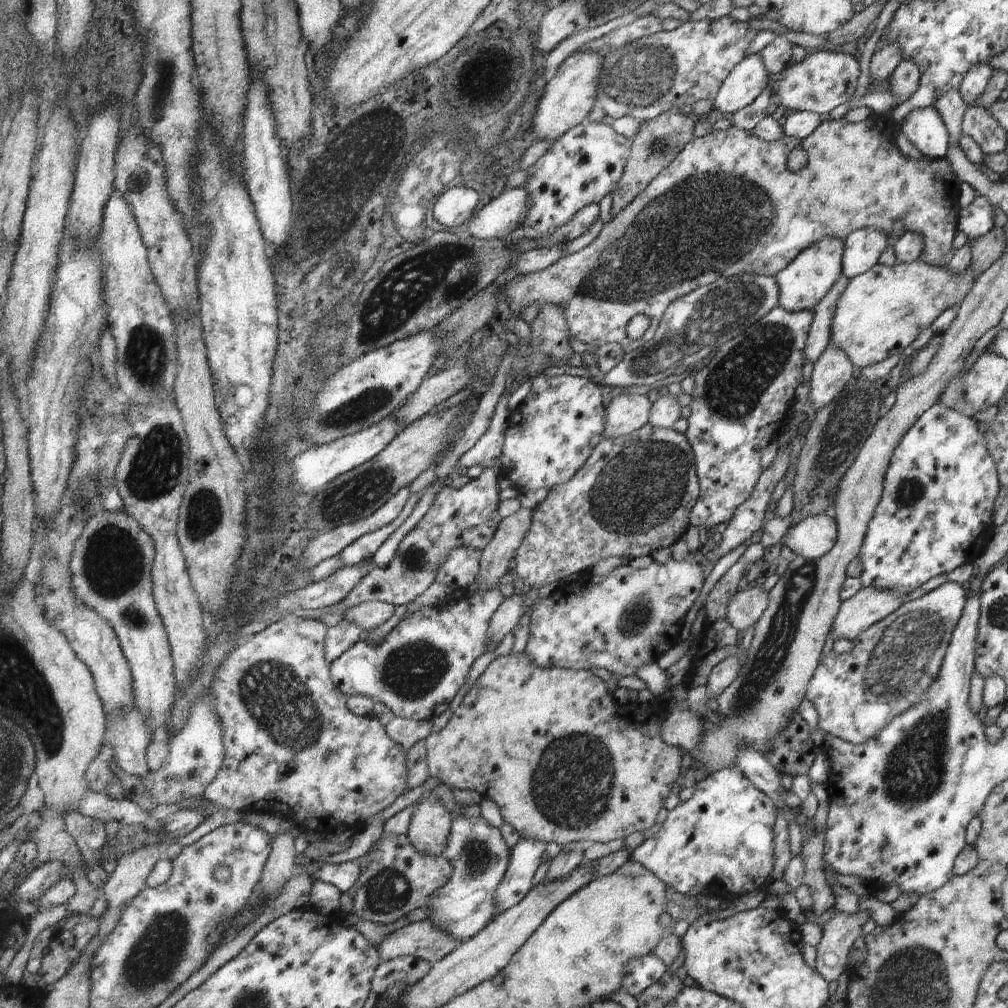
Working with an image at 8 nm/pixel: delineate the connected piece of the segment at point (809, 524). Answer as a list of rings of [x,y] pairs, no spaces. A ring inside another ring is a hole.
[[[830,513],[807,516],[789,527],[782,537],[782,546],[787,546],[797,557],[813,560],[823,556],[836,541],[836,524]]]

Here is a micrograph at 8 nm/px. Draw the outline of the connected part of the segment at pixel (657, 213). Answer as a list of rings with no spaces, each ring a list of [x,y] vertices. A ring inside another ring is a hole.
[[[872,112],[865,120],[857,123],[847,122],[843,117],[837,120],[828,119],[821,121],[821,124],[804,139],[794,139],[783,135],[783,138],[777,140],[777,142],[765,142],[751,131],[744,131],[733,126],[720,131],[713,129],[706,136],[695,138],[694,141],[691,141],[683,149],[683,152],[673,161],[673,164],[651,182],[649,188],[641,196],[635,198],[627,206],[627,210],[623,210],[619,216],[615,216],[615,218],[603,224],[601,232],[591,244],[580,251],[565,256],[561,262],[553,264],[547,270],[531,274],[525,273],[524,275],[509,274],[506,278],[503,278],[504,285],[502,285],[501,290],[504,299],[506,299],[505,311],[519,310],[519,308],[531,306],[531,304],[538,304],[540,307],[545,304],[563,306],[563,310],[565,310],[563,314],[566,315],[572,336],[575,339],[590,344],[594,348],[611,343],[620,344],[623,350],[629,353],[643,348],[643,346],[654,340],[655,333],[662,324],[663,315],[667,312],[667,308],[669,308],[672,302],[678,301],[679,298],[683,298],[683,296],[687,296],[690,292],[697,290],[699,286],[703,286],[703,284],[707,285],[719,277],[733,277],[735,274],[756,274],[774,277],[780,270],[783,270],[783,267],[787,266],[789,261],[795,258],[796,254],[799,254],[801,250],[805,250],[807,246],[815,244],[817,240],[825,238],[825,236],[833,236],[833,238],[839,238],[842,241],[850,232],[869,226],[881,230],[883,234],[888,236],[893,222],[900,220],[903,223],[905,231],[915,232],[923,240],[923,250],[921,250],[918,260],[927,262],[929,266],[944,264],[946,259],[948,259],[948,255],[953,251],[951,240],[953,240],[953,236],[955,236],[955,231],[957,230],[958,212],[961,209],[957,204],[960,182],[957,180],[957,175],[951,172],[951,166],[945,162],[944,158],[935,160],[921,155],[921,158],[911,160],[911,158],[905,158],[903,154],[899,154],[899,150],[897,150],[897,146],[894,143],[895,138],[893,137],[893,133],[891,133],[894,123],[888,120],[887,116],[886,114]],[[793,148],[801,148],[805,152],[805,156],[807,156],[807,162],[805,162],[803,168],[799,168],[795,172],[787,170],[787,166],[785,165],[787,154]],[[717,198],[719,198],[719,234],[721,234],[721,244],[717,240]],[[636,314],[647,316],[650,320],[650,326],[640,339],[631,340],[627,336],[627,324],[629,324],[629,320]]]

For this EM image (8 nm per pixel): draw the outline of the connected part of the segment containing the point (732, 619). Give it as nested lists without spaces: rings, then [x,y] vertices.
[[[759,583],[749,585],[746,590],[741,590],[731,598],[727,605],[727,619],[742,634],[758,621],[768,602],[768,592]]]

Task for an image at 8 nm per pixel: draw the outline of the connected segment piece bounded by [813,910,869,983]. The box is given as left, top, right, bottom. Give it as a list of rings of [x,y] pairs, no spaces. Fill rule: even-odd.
[[[867,910],[857,914],[835,912],[821,927],[821,940],[816,948],[814,970],[826,982],[835,982],[848,967],[849,948],[862,935],[861,926],[867,922]]]

